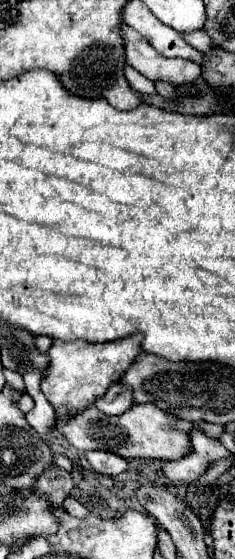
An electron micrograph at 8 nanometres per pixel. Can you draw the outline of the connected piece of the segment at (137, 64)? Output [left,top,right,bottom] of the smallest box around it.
[122,26,200,84]

